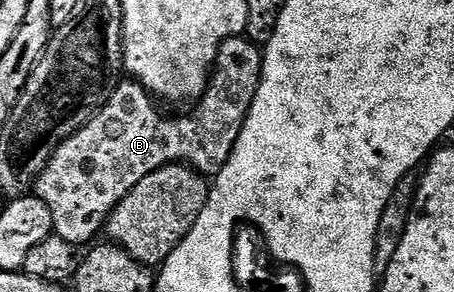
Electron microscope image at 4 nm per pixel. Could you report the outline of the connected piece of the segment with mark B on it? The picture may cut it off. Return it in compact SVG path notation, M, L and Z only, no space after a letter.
M249 37L229 38L220 48L218 59L210 75L210 84L197 103L198 111L187 118L165 118L157 110L155 99L150 91L133 80L123 81L114 89L114 95L106 101L104 108L95 114L84 128L80 128L71 138L64 140L44 168L36 183L36 197L44 200L52 212L54 233L72 244L85 247L86 242L93 243L97 234L103 233L110 213L152 172L162 166L182 163L194 167L203 176L213 176L224 168L236 148L236 140L246 123L252 100L256 100L258 86L262 83L263 51Z

